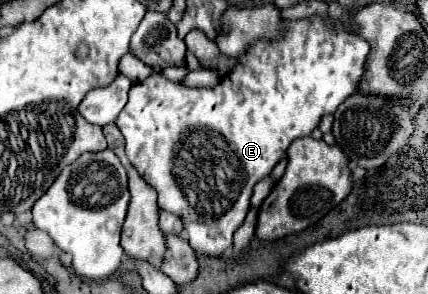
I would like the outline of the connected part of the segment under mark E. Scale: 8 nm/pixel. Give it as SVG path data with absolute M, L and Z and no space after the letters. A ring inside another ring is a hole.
M310 18L310 20L298 20L298 22L284 22L286 34L282 40L274 40L274 42L258 42L254 48L250 48L244 56L240 56L238 60L242 62L240 68L236 68L234 72L226 74L222 78L222 82L216 88L184 88L178 82L170 82L160 74L150 76L148 80L134 84L130 88L130 98L128 104L124 106L124 110L120 112L120 116L116 118L116 126L120 128L124 140L126 140L126 156L132 162L132 166L138 170L138 174L158 192L158 206L160 210L172 212L176 216L180 216L184 230L186 230L186 238L190 242L190 246L196 252L202 252L210 258L218 258L222 256L226 250L232 248L232 236L238 230L238 226L242 226L246 214L248 214L248 206L250 206L250 198L252 198L252 188L256 186L256 182L260 182L266 174L272 172L272 168L278 164L278 160L282 158L282 154L286 152L286 148L300 136L310 136L310 132L318 126L320 118L324 114L332 114L350 94L356 92L356 82L360 80L362 72L364 72L364 60L368 56L368 42L360 36L354 36L350 32L344 30L330 30L328 26L324 26L322 18Z

